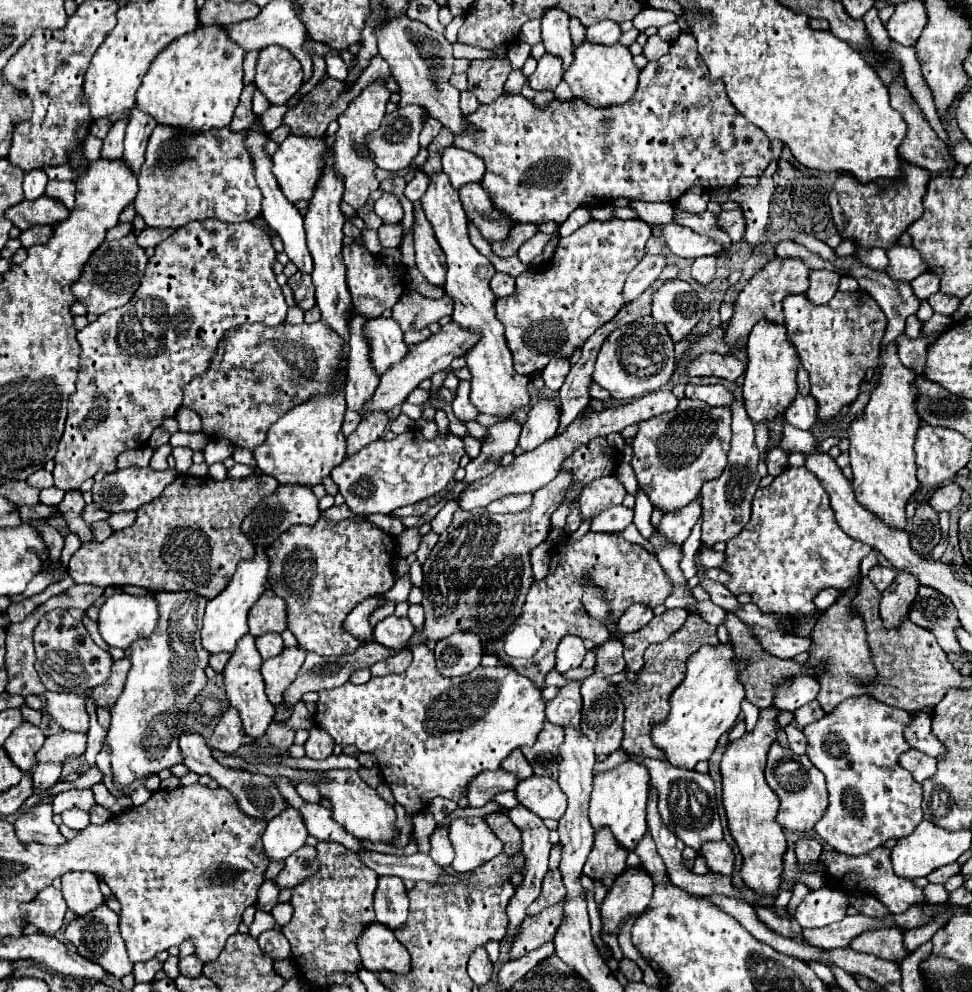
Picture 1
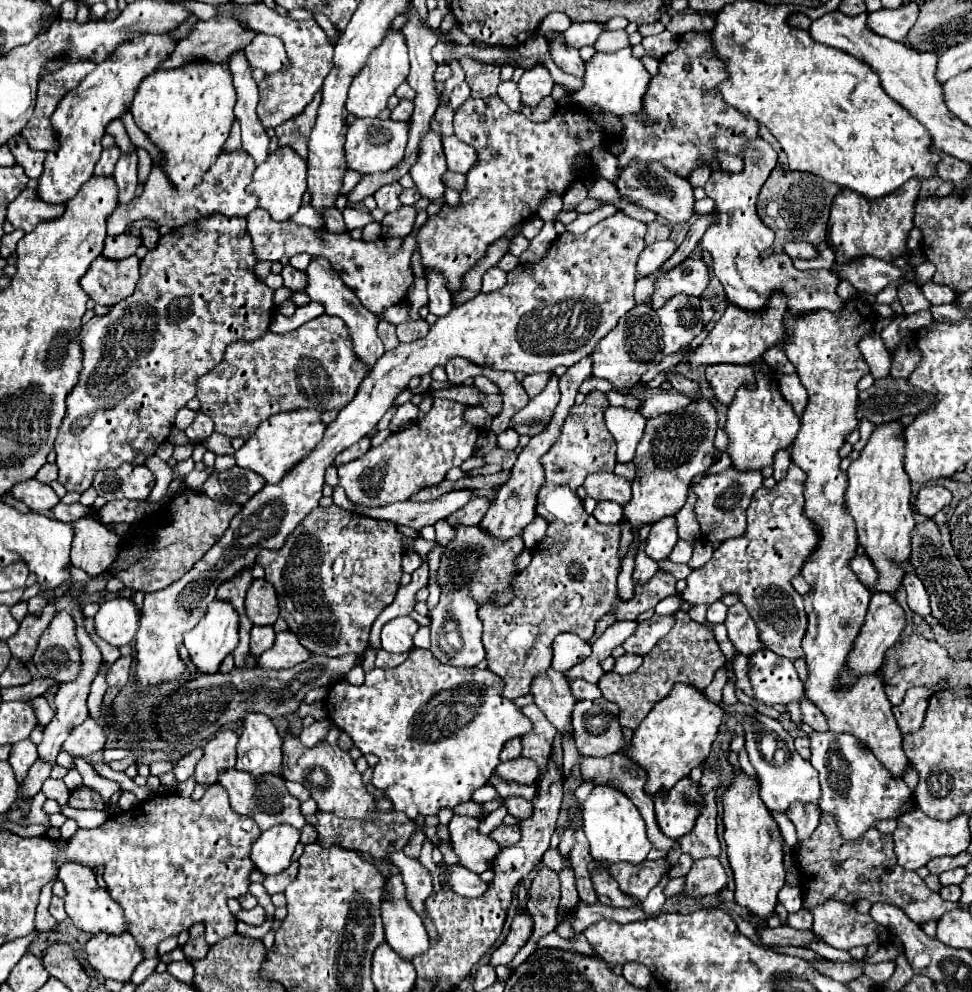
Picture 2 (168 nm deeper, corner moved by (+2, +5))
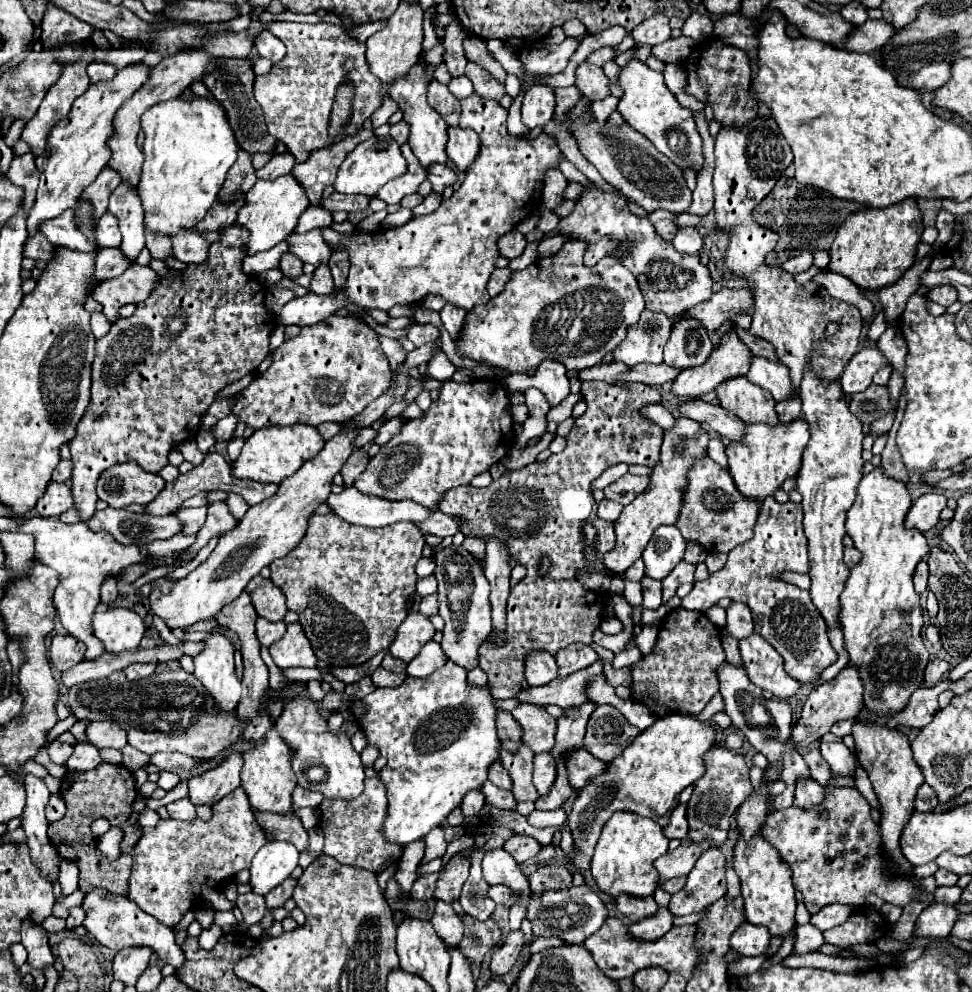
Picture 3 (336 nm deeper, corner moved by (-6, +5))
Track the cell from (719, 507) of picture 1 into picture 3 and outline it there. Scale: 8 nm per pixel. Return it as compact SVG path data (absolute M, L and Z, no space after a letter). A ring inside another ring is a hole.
M704 457L704 461L696 461L696 465L688 469L684 507L680 509L680 517L676 521L676 527L686 541L696 541L706 551L730 553L736 545L742 545L752 537L756 519L758 503L748 501L744 495L740 495L730 473L718 463L714 463L710 457Z

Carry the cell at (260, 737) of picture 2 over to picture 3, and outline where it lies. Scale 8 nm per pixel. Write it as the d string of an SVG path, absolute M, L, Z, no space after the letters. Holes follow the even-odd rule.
M270 729L256 749L244 753L242 785L240 785L256 811L270 811L278 815L292 813L292 791L296 787L296 775L290 769L290 747L280 739L276 729Z

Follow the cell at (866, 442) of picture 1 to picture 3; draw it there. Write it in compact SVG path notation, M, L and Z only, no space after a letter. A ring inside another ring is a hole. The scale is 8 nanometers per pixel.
M878 467L872 473L864 475L858 487L858 497L848 511L846 533L852 537L854 547L862 553L858 565L850 569L850 575L844 583L840 595L840 625L844 631L844 647L848 651L848 665L856 667L864 685L864 707L874 715L894 715L908 707L910 695L924 687L924 669L928 665L928 649L920 637L922 633L922 607L920 597L914 591L912 575L922 557L930 551L926 537L916 529L904 529L904 517L912 501L904 483L894 481L884 475Z

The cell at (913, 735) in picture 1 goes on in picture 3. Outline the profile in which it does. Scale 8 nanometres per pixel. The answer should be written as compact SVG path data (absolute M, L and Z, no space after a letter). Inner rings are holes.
M932 659L926 667L926 685L936 685L946 671L950 671L950 665L944 659Z

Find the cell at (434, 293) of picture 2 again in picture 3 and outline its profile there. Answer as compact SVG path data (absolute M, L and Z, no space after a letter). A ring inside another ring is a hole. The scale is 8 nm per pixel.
M446 305L442 311L440 311L440 317L442 317L442 323L444 323L444 329L450 333L452 341L456 343L460 339L460 333L462 333L462 327L464 327L464 321L466 321L466 311L464 309L458 309L454 305Z

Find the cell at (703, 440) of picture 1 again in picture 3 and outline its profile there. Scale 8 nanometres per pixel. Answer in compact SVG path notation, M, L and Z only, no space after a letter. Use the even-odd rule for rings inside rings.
M678 419L674 429L668 429L664 435L662 443L662 453L660 453L660 463L652 469L650 473L650 485L646 491L640 493L630 505L624 507L622 515L616 519L616 545L612 551L604 555L604 565L608 571L614 573L624 573L636 559L640 559L642 551L646 549L652 533L660 525L674 525L676 517L680 515L682 507L682 495L684 495L684 485L686 485L686 471L692 467L694 459L700 459L706 455L708 449L708 433L700 427L698 421L692 419Z

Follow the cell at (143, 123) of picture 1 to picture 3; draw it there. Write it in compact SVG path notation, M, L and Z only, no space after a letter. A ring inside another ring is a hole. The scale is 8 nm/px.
M124 183L120 187L116 187L116 191L110 197L108 211L118 219L118 227L122 233L120 251L130 261L136 261L140 251L146 247L144 227L142 227L142 213L144 211L142 211L140 197L138 197L136 189L134 187L130 189Z

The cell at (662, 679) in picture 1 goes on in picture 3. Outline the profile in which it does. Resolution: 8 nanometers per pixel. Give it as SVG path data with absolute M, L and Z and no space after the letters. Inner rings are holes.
M672 609L658 633L658 641L652 651L632 665L632 699L646 705L654 717L666 717L670 711L688 709L700 713L708 701L718 693L716 667L726 659L720 629L708 621L704 613L688 609Z

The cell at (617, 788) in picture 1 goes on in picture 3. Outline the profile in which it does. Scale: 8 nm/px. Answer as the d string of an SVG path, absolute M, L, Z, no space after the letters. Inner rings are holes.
M618 811L614 813L602 829L600 841L592 857L592 877L602 893L608 893L616 899L620 893L632 897L650 897L658 889L658 873L654 861L668 851L668 837L662 835L662 829L656 821L640 817L636 813Z

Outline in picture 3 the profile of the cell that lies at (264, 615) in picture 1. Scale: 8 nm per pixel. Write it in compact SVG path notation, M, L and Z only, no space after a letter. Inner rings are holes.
M256 575L244 589L254 603L254 609L260 617L268 621L282 621L286 615L286 601L284 593L272 585L270 579L264 579L262 575Z

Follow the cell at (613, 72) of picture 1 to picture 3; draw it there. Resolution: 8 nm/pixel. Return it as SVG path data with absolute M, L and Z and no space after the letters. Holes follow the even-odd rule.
M632 59L620 73L620 87L624 89L624 95L618 103L618 113L624 117L624 121L646 135L660 153L680 167L682 173L692 167L698 175L704 165L702 137L698 135L692 111L676 101L676 97L666 87L662 73L656 73L640 61Z

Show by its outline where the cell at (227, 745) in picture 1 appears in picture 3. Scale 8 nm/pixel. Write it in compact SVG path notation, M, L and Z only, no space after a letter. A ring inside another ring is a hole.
M232 753L216 769L206 771L188 781L190 801L194 805L218 803L222 797L240 787L240 771L242 771L242 755Z

